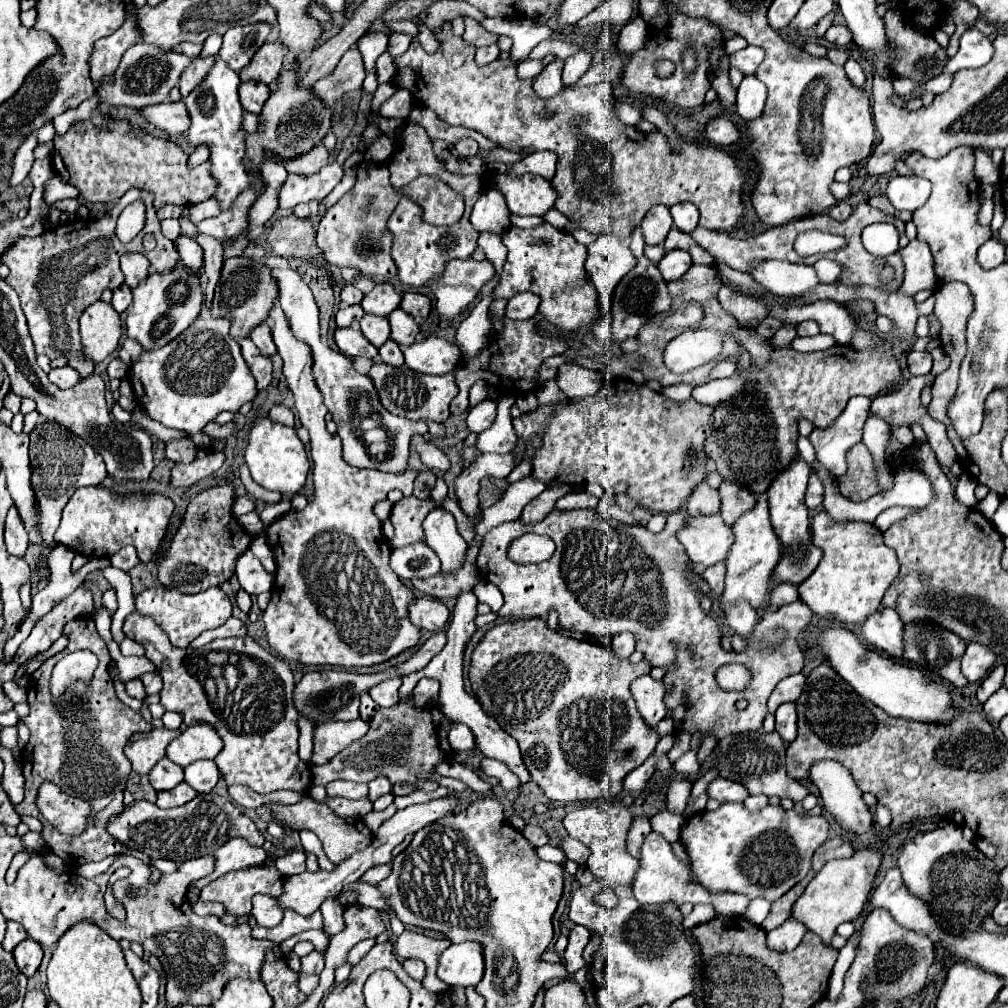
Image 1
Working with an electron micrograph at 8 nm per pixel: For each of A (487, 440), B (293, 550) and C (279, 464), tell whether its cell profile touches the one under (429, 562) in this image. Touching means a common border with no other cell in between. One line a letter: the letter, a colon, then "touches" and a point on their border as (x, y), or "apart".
A: apart
B: touches (391, 566)
C: apart

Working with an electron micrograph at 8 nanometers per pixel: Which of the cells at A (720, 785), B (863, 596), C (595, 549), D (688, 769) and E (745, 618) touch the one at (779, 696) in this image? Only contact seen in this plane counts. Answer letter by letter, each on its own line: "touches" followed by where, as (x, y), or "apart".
A: apart
B: apart
C: touches (775, 687)
D: apart
E: apart

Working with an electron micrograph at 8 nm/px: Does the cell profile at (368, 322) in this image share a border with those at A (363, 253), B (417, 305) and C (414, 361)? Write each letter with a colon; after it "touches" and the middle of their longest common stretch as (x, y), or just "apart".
A: apart
B: apart
C: apart

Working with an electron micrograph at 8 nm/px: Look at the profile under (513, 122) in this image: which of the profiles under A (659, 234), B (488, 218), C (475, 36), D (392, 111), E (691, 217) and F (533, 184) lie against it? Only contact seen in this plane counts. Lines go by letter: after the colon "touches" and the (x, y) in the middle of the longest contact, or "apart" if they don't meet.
A: touches (652, 207)
B: apart
C: touches (468, 43)
D: touches (411, 93)
E: touches (690, 202)
F: touches (556, 190)

